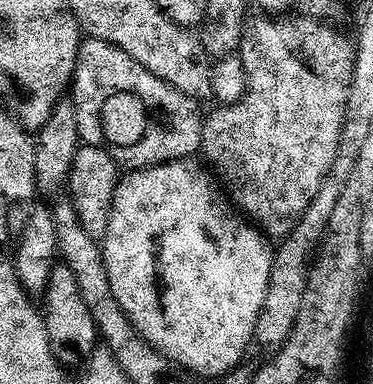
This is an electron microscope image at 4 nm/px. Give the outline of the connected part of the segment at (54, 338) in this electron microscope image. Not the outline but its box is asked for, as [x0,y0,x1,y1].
[40,260,100,367]

